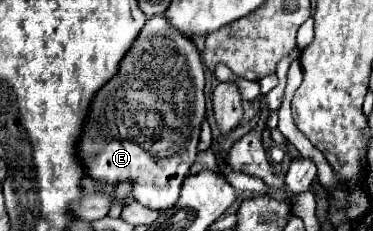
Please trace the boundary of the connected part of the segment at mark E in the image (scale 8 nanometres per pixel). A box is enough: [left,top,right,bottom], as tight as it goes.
[78,16,204,210]

